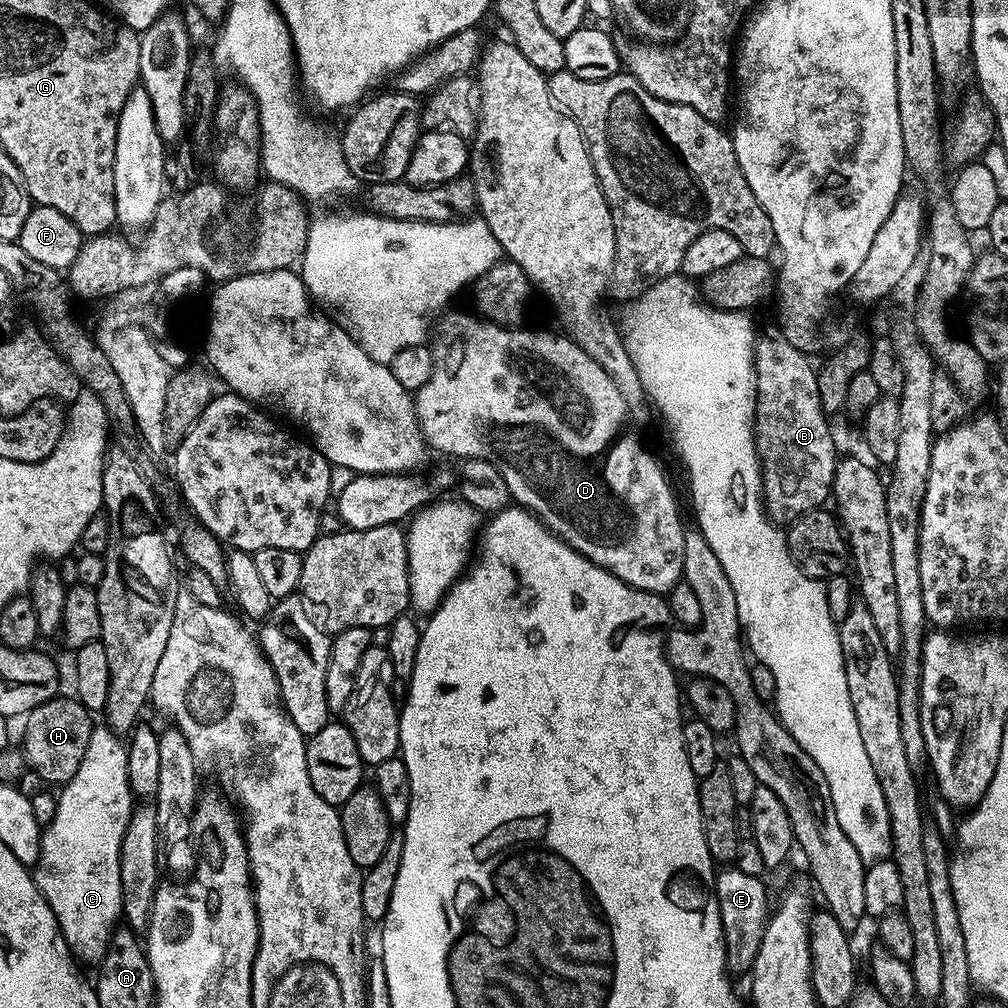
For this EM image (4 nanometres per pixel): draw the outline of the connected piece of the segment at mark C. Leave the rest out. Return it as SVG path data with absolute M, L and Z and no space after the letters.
M107 726L93 727L86 754L82 754L82 766L78 766L78 774L59 789L57 813L40 838L40 861L34 866L34 879L42 898L46 898L50 910L54 910L66 946L81 965L98 966L106 958L112 934L122 920L120 851L134 807L126 774L127 757L127 743L117 733Z

